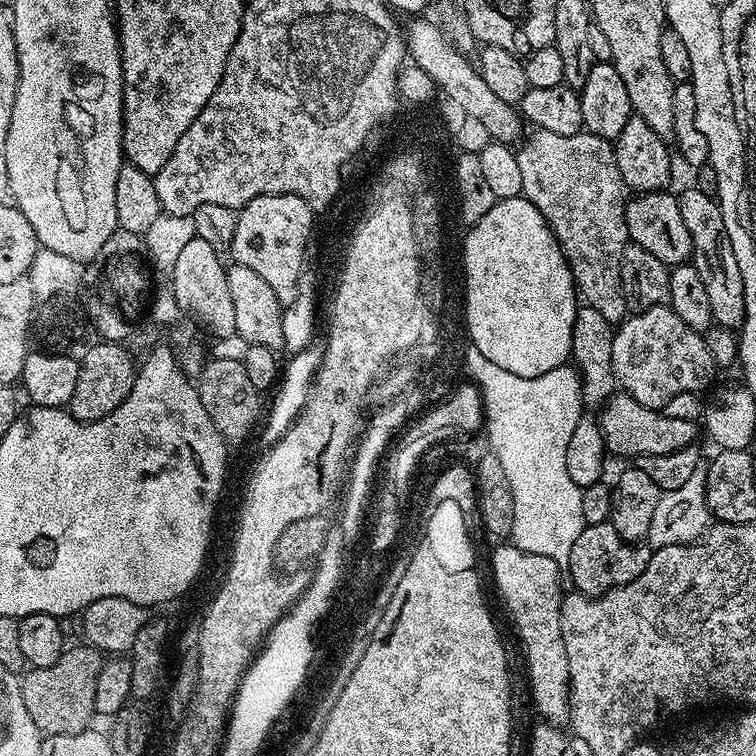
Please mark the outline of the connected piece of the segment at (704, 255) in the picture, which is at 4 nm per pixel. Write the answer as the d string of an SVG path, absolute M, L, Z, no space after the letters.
M689 186L684 193L679 193L682 218L686 221L686 230L690 230L692 239L692 259L690 263L696 267L706 286L706 295L710 298L710 314L719 327L739 330L744 327L746 318L746 294L742 286L742 270L738 270L738 258L734 258L734 246L730 242L730 234L726 234L726 222L722 218L722 210L716 197L706 197L700 189Z

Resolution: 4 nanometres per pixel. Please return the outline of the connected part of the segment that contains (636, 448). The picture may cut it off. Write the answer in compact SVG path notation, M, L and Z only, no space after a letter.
M620 390L608 397L607 403L599 409L598 423L607 451L613 456L635 458L646 454L674 454L674 450L693 447L696 435L702 428L697 421L686 418L670 418L662 410L642 406L634 402L627 392Z

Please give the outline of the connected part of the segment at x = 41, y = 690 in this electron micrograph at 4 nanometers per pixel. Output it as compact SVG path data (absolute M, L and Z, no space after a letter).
M91 646L69 647L54 662L54 666L28 668L20 681L22 702L26 702L26 714L34 718L34 726L45 737L78 734L89 727L94 717L94 686L98 686L98 674L104 660L101 653Z

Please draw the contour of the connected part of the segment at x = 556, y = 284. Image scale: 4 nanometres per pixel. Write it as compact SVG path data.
M523 194L514 198L497 200L496 205L482 218L476 233L468 242L468 320L470 321L470 336L476 339L476 344L484 348L486 358L494 362L494 366L502 366L510 370L510 374L518 374L518 378L538 378L555 368L563 368L569 363L572 355L571 335L574 329L576 309L578 307L578 293L576 291L576 279L572 276L570 266L562 254L560 244L552 232L552 227L546 222L546 218Z

